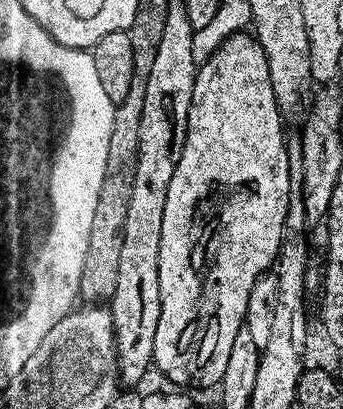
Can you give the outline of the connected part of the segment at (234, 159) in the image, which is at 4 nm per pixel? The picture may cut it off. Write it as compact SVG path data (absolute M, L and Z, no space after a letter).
M243 31L232 34L231 37L222 41L217 51L213 51L213 55L209 55L207 61L196 68L193 99L187 116L185 147L181 147L181 159L177 159L173 179L169 179L169 195L165 195L165 219L161 219L161 251L159 252L161 319L157 321L153 365L175 384L172 386L185 387L181 385L187 385L190 381L200 381L203 385L214 386L223 378L225 367L229 364L229 351L233 348L233 339L237 339L237 331L243 328L245 307L249 307L249 291L253 291L253 283L257 283L259 276L268 272L276 264L279 248L283 242L289 199L292 195L283 124L285 124L285 118L279 112L277 99L273 95L273 83L269 79L269 63L265 59L265 51L261 51L259 42L254 36Z

